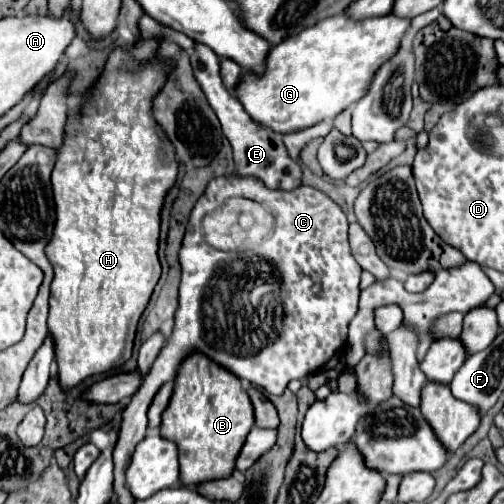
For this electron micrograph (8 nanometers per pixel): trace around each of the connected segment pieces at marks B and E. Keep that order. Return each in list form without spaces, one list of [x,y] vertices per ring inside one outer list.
[[[191,354],[179,368],[175,378],[175,390],[167,410],[163,412],[161,422],[161,436],[169,436],[175,440],[179,448],[179,482],[185,488],[193,488],[195,484],[203,484],[203,480],[217,480],[219,476],[231,476],[235,470],[235,460],[245,444],[249,430],[253,428],[253,406],[251,400],[237,376],[215,364],[203,354]]]
[[[195,44],[195,50],[191,54],[191,66],[195,72],[195,78],[199,80],[209,106],[215,110],[223,134],[233,146],[235,166],[239,176],[255,176],[257,180],[263,180],[263,184],[271,190],[295,190],[301,186],[301,166],[287,154],[287,148],[283,144],[283,134],[271,132],[269,128],[259,128],[251,116],[243,110],[237,96],[223,86],[221,72],[219,72],[219,56],[211,52],[211,48],[203,44]]]

